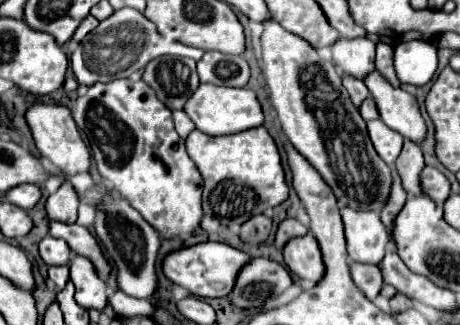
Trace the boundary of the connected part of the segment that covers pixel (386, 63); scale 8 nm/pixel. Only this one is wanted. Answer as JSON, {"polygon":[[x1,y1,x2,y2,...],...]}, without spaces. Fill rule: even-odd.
{"polygon":[[379,42,377,44,377,60,375,60,375,68,393,84,393,86,399,86,399,78,395,74,395,68,393,68,393,46,385,44,385,42]]}

